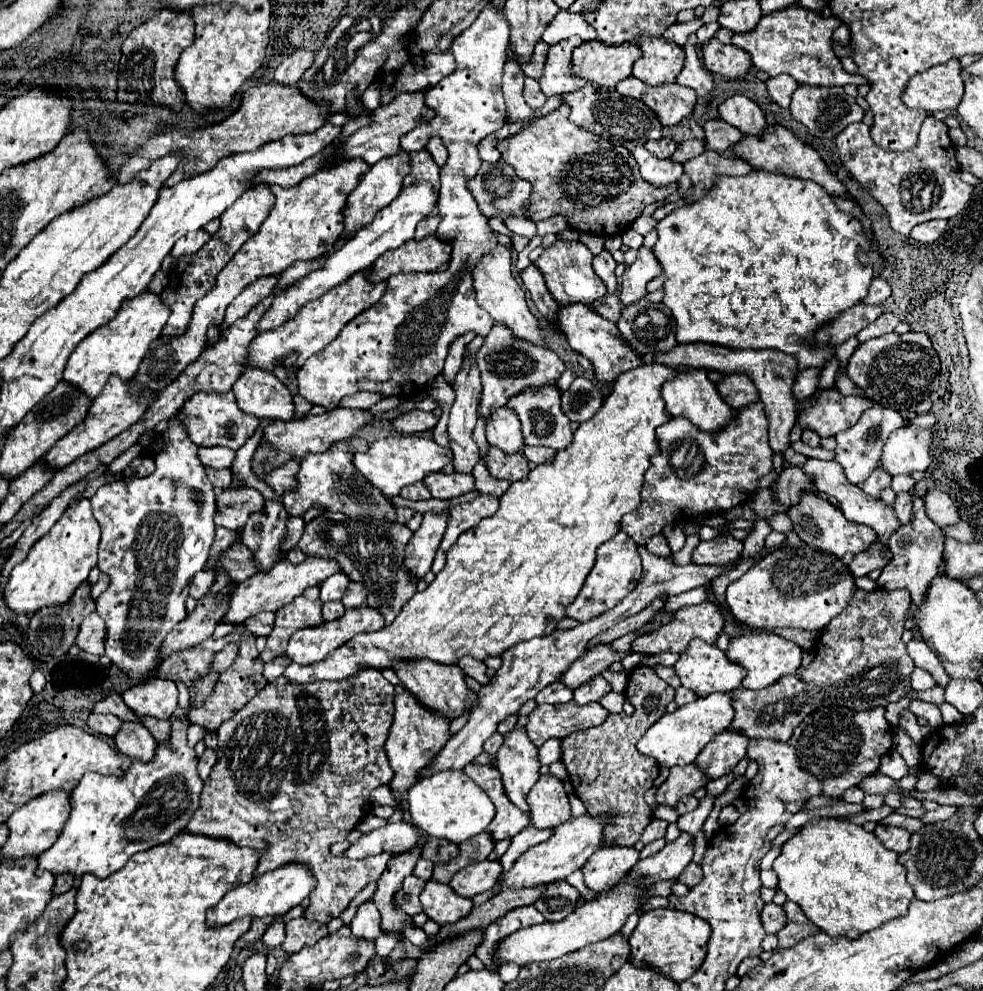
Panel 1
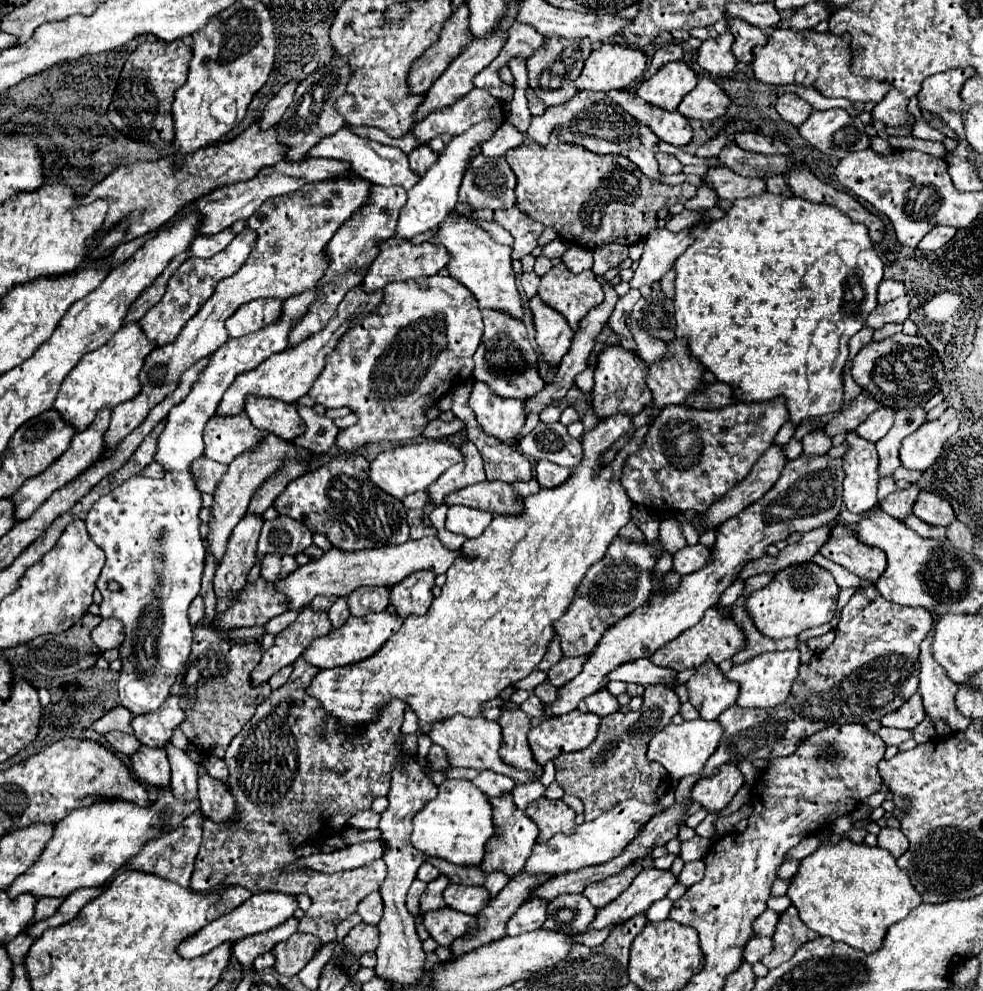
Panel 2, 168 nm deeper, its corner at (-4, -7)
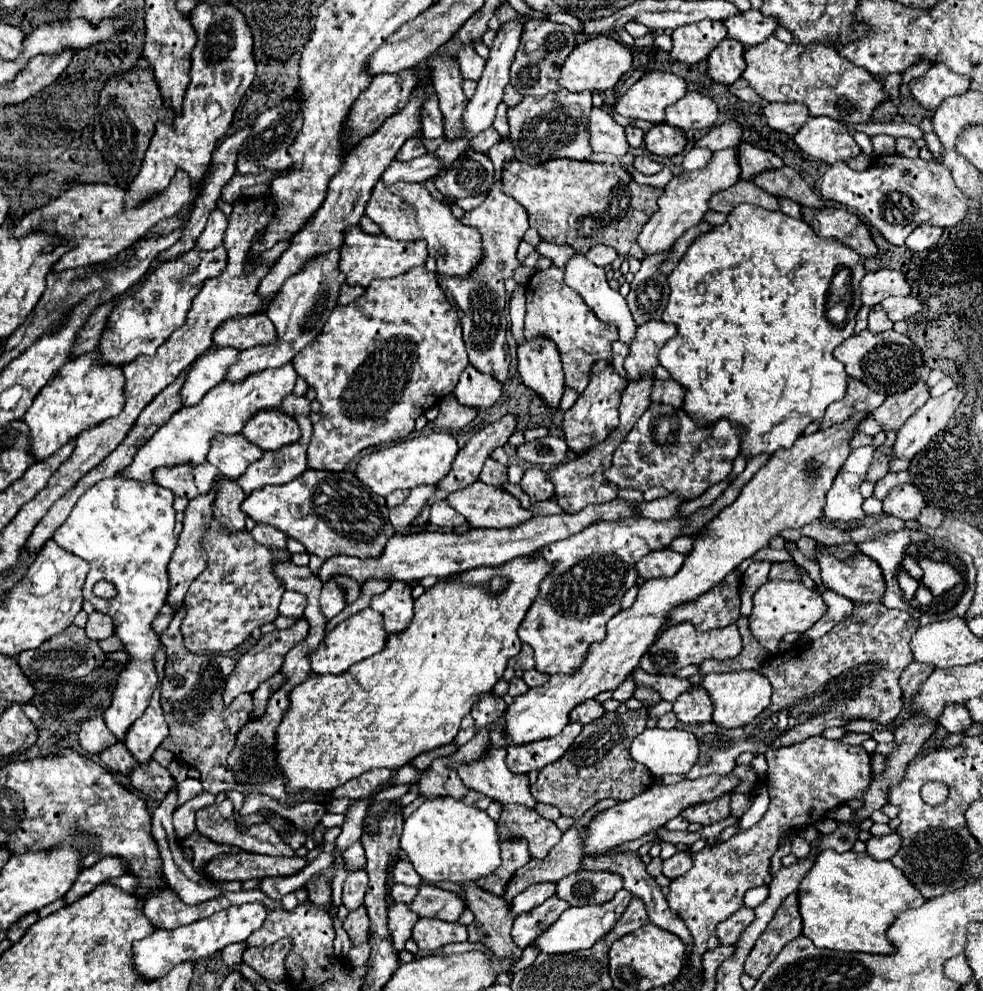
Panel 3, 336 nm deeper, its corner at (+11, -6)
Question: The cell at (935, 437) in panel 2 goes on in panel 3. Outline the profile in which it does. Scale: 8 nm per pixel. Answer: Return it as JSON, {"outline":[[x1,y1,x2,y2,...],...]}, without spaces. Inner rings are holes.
{"outline":[[951,388,939,398,929,398,919,412,915,412,899,430,893,444,895,458,913,460,941,430,945,430,949,418,955,414,963,400,961,388]]}

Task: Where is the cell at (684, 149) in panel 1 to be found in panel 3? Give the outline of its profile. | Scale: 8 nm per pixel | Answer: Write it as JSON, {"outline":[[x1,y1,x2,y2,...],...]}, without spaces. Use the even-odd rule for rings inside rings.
{"outline":[[731,120,721,126,711,128,701,140,697,140,695,146,717,152,717,150,725,150,725,148,735,148,739,142,741,142,741,126]]}

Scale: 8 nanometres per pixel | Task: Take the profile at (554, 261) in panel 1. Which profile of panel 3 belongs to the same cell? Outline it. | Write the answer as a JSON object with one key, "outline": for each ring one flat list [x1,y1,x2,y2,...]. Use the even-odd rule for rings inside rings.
{"outline":[[555,266,539,270,527,284,525,338,539,334,557,344,565,370,565,384,577,392,583,392,589,384,589,372,597,360,611,360,611,342,619,338,617,330,609,330,605,322,593,316,591,308,581,300,581,296,577,296,577,292,563,282,563,272]]}

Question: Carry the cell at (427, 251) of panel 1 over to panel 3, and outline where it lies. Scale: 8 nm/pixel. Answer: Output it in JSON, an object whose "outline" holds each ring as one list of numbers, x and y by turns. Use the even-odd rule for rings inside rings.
{"outline":[[361,226,345,230,345,242,341,246,341,262,339,270,347,276,349,286,363,286,367,288,371,280,385,280,399,276,411,268,425,266,427,262,427,244,425,240,417,242,397,242,387,236,371,236,361,230]]}

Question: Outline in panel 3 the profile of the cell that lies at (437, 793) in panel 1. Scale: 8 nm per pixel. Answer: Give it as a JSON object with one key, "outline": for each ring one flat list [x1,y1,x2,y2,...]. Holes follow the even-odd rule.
{"outline":[[451,796,425,800,405,820,401,848,419,876,429,884,439,880,475,882,501,864,497,822,485,810,469,806,463,800,451,800]]}

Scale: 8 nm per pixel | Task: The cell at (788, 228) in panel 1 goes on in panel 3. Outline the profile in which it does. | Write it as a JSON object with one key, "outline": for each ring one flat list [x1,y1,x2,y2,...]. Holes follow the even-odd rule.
{"outline":[[735,204,733,210,727,214,725,224,713,226,711,230,697,236,697,240,693,240,685,256,675,266,675,270,667,276,671,292,667,308,663,312,663,320,667,324,675,324,677,334,661,348,659,362,671,374,673,380,677,380,681,386,687,388,683,410,687,410,689,416,693,416,701,426,709,426,719,418,729,418,731,422,745,426,747,434,743,436,741,452,749,458,761,452,773,454,779,448,789,448,803,434,807,424,811,424,813,420,821,420,827,406,845,396,849,376,845,374,843,364,835,360,833,350,853,334,855,314,861,308,859,282,863,276,865,276,863,258,857,252,853,252,853,248,849,248,847,244,841,244,841,240,823,240,813,232,813,228,807,222,803,222,801,218,791,218,781,210,767,210,753,204]]}

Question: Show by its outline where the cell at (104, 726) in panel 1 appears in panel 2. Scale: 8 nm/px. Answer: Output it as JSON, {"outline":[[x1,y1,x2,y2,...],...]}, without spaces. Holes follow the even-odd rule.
{"outline":[[108,733,106,741,112,745,114,751,126,755,126,757,132,757,138,749,140,749,140,741,136,741,134,735,122,735,122,733]]}

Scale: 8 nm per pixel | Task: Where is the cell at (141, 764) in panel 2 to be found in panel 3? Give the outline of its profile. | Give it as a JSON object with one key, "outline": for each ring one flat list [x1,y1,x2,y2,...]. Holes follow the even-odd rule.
{"outline":[[159,762,153,764,137,764,131,774,131,784,133,788,137,788,139,792,143,792,145,796,153,798,153,800,161,800,165,796,165,792,173,786,173,778,167,772,167,768,163,768]]}

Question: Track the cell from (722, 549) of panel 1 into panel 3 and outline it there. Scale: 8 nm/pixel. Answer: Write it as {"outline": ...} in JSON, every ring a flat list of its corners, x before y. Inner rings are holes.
{"outline":[[665,548,665,550,657,550,657,552,651,552,645,558,641,558,637,562,637,572,643,580,669,578,681,568,683,562,685,562,683,554,673,552,671,548]]}

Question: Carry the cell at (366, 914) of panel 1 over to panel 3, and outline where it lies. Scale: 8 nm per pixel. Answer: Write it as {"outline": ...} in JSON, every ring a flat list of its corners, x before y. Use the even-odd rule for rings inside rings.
{"outline":[[357,870,357,872,349,874,345,880,345,886,343,886,343,906,351,912,357,910,359,906,363,906,365,892,367,892,367,872]]}

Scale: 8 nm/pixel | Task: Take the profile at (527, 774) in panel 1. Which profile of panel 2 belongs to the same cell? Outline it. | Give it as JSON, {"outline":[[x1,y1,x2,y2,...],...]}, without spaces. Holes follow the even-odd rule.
{"outline":[[502,709,498,723,504,733,504,749,500,749,500,757,504,757,504,761,508,761,508,765,512,767,532,769,536,773,534,781,538,781,542,775,542,767,536,765,526,741,528,731,532,729,532,717,528,717,522,709,516,711]]}

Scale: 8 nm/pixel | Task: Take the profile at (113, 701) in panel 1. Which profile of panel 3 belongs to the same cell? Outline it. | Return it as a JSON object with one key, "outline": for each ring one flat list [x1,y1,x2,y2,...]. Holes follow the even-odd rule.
{"outline":[[95,716,95,718,89,718,81,724,81,730,79,730,79,744,85,752,89,754,99,754,101,750,113,746,117,740,115,736,109,732,107,724,105,724,105,718,103,716]]}

